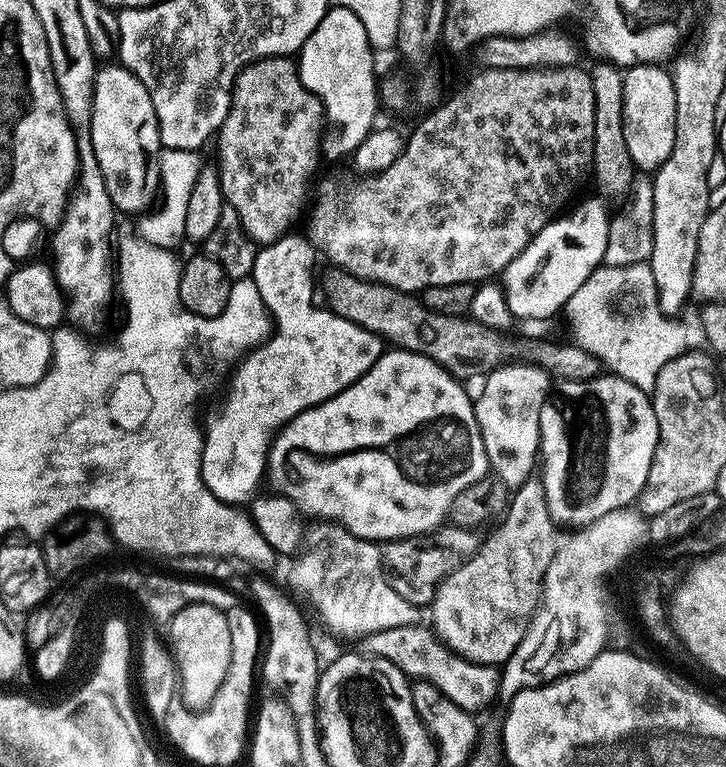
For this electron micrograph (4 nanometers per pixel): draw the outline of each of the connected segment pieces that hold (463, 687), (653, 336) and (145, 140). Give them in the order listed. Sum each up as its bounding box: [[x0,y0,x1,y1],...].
[[362,624,500,714],[562,263,689,393],[92,67,162,214]]

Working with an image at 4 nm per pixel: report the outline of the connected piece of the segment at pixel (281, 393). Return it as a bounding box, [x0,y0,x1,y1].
[200,294,377,506]

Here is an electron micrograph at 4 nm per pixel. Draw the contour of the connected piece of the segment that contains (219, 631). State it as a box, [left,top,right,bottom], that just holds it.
[170,605,231,710]

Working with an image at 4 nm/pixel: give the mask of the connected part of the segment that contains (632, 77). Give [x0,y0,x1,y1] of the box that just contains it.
[622,64,676,174]

